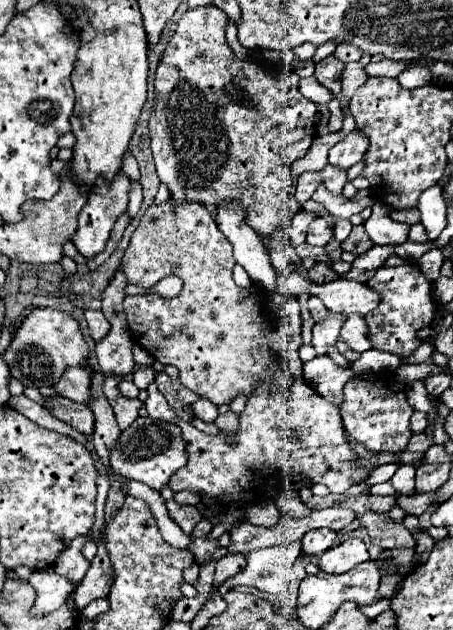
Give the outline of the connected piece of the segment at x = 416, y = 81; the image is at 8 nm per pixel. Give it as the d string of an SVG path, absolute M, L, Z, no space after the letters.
M407 69L401 77L399 77L399 83L401 87L405 89L417 89L417 87L423 87L423 85L429 85L431 83L431 75L429 71L425 69Z

